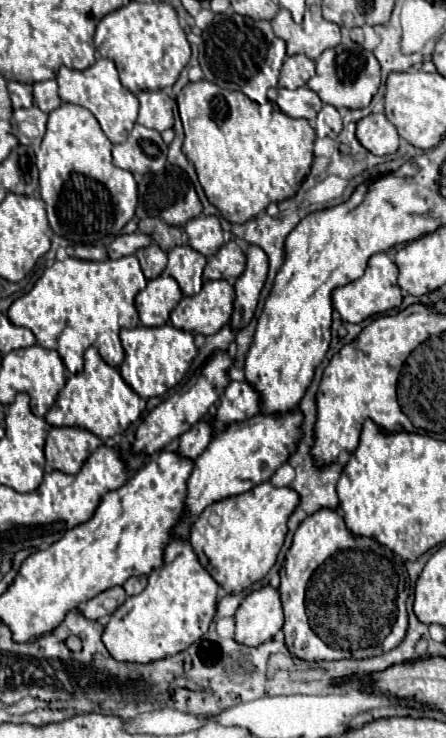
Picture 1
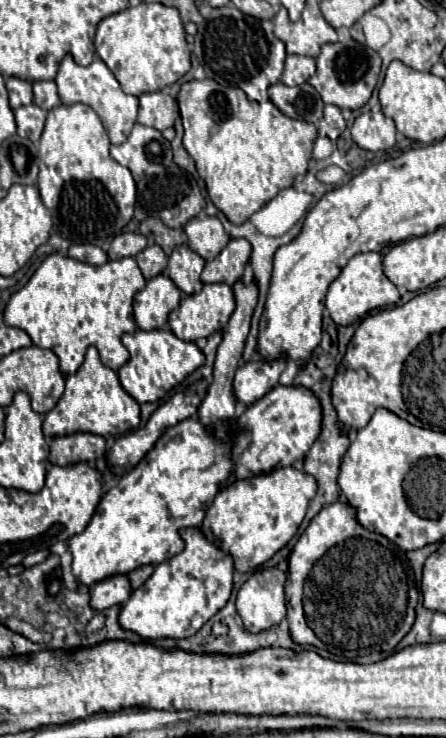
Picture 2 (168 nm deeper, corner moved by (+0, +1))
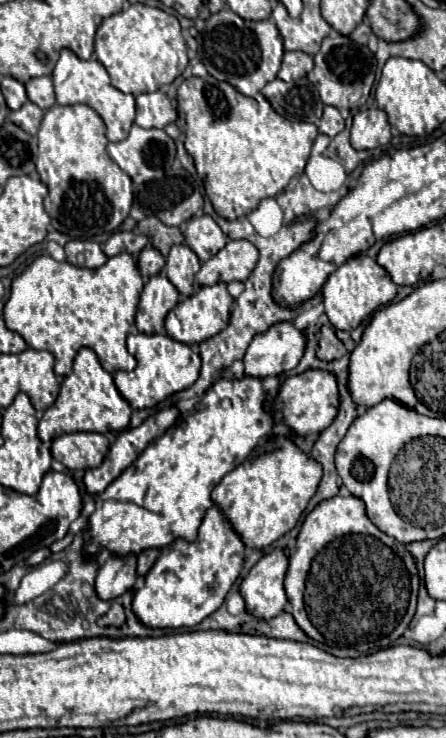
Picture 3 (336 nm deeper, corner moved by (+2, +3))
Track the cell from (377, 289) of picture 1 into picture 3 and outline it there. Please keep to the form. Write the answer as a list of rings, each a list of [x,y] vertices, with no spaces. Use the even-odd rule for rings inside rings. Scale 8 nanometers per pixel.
[[[368,255],[352,257],[348,263],[340,265],[322,287],[322,301],[326,307],[326,315],[336,329],[350,331],[358,327],[370,313],[378,307],[388,305],[396,297],[396,285],[390,275]]]

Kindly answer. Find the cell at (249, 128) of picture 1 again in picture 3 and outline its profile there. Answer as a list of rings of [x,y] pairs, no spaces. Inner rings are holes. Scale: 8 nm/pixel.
[[[206,75],[206,77],[188,77],[177,90],[177,103],[178,103],[178,112],[179,115],[183,115],[186,119],[186,141],[184,141],[184,147],[186,151],[192,155],[194,159],[194,165],[196,165],[196,171],[200,175],[200,179],[204,181],[204,191],[208,195],[208,199],[212,201],[216,213],[224,219],[240,219],[240,217],[246,217],[250,211],[254,211],[258,207],[258,203],[266,197],[276,197],[278,193],[284,191],[284,187],[290,183],[292,177],[296,175],[302,175],[304,173],[304,165],[308,161],[308,155],[310,155],[310,147],[318,135],[318,127],[314,123],[306,123],[306,121],[288,121],[284,119],[282,115],[278,115],[272,105],[266,101],[266,97],[260,95],[260,101],[256,99],[250,99],[250,97],[244,97],[242,93],[238,93],[230,83],[224,83],[224,81],[218,81],[214,79],[212,75]]]

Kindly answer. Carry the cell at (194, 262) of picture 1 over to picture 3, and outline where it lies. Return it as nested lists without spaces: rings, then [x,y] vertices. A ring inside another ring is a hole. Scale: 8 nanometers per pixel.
[[[174,245],[170,255],[166,257],[166,275],[182,295],[192,293],[194,275],[198,273],[198,269],[200,259],[188,245]]]

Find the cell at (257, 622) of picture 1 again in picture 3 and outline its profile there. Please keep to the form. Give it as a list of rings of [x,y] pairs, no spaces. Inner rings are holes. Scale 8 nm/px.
[[[274,549],[264,555],[240,583],[240,595],[246,601],[246,611],[258,619],[272,619],[286,607],[284,575],[288,559],[284,551]]]

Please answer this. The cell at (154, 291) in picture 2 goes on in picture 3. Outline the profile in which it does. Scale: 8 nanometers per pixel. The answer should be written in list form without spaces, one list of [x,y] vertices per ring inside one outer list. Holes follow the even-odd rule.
[[[154,275],[144,285],[136,311],[136,327],[140,333],[164,333],[164,319],[180,301],[180,293],[166,275]]]

